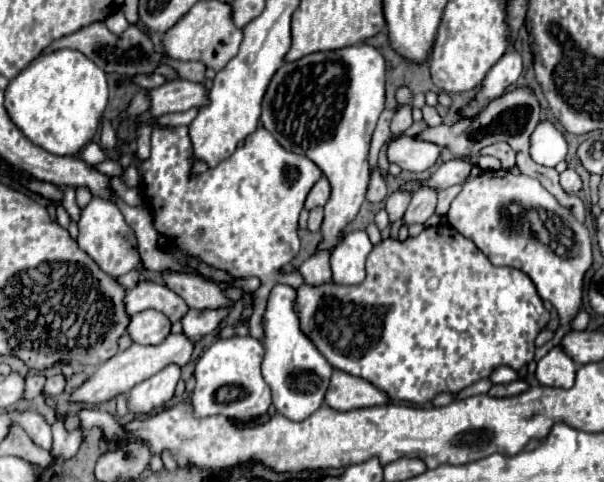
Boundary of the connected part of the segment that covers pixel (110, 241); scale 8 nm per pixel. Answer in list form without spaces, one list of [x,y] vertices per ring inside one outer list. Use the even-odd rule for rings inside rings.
[[[93,196],[93,200],[81,210],[79,218],[79,236],[77,244],[83,252],[87,252],[103,272],[111,276],[123,276],[129,270],[135,270],[139,264],[139,246],[135,232],[125,222],[121,210],[111,200],[99,200],[99,196]]]

